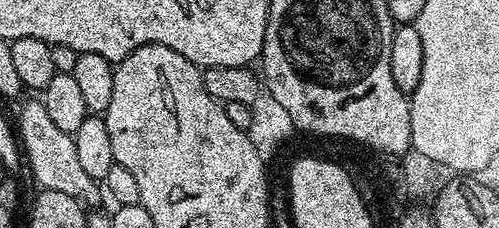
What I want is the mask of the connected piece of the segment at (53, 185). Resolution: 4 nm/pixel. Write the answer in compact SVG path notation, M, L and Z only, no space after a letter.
M31 97L21 109L19 119L16 118L17 135L21 142L23 155L27 164L39 183L42 190L57 193L66 193L69 197L87 204L96 206L100 197L103 197L98 182L89 177L89 173L82 168L76 153L74 136L62 132L46 112L42 100Z

